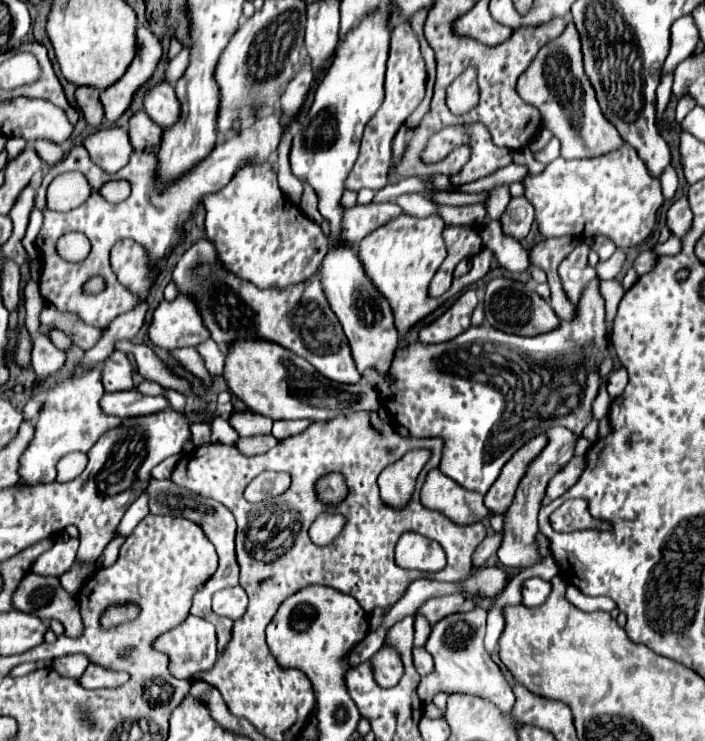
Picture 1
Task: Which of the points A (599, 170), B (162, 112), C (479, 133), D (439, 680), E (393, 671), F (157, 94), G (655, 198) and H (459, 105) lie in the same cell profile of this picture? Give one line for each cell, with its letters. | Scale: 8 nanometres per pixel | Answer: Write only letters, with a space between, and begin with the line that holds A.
A G
B F
C
D
E
H

